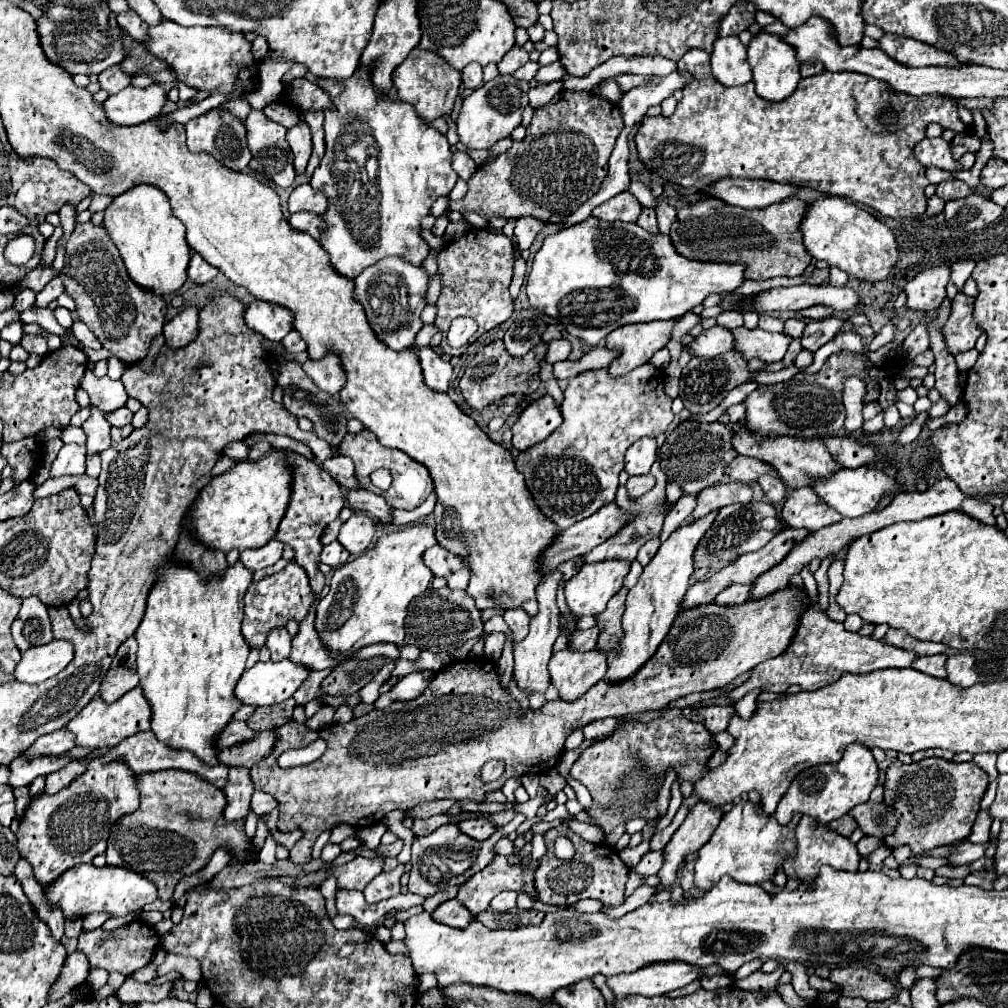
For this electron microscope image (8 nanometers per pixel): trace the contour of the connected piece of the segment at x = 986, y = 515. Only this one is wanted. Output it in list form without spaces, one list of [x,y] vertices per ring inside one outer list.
[[[963,500],[961,504],[961,510],[985,524],[995,524],[995,518],[993,518],[993,506],[987,504],[987,502],[977,502],[977,500]]]

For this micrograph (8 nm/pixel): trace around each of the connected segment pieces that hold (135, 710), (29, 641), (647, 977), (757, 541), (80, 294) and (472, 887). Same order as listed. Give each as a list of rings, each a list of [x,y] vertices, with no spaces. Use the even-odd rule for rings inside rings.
[[[133,688],[131,692],[127,692],[121,700],[117,700],[113,704],[107,704],[99,696],[95,696],[83,708],[83,712],[79,712],[79,716],[75,716],[75,720],[71,720],[71,724],[67,724],[67,728],[71,728],[71,732],[75,732],[77,746],[89,746],[89,748],[115,746],[121,740],[125,740],[141,730],[151,728],[151,704],[143,696],[141,688]]]
[[[35,596],[23,600],[19,616],[11,624],[11,634],[21,652],[47,644],[53,640],[51,632],[51,620],[47,614],[47,606],[39,602]]]
[[[679,960],[667,964],[653,964],[651,968],[643,968],[643,972],[611,976],[607,978],[607,986],[615,996],[643,994],[643,996],[661,996],[671,990],[683,988],[693,980],[699,980],[703,970],[699,966],[683,964]]]
[[[747,502],[747,504],[731,504],[723,510],[719,510],[717,518],[713,520],[711,528],[705,532],[703,540],[697,544],[695,554],[693,554],[693,564],[695,568],[709,568],[713,572],[729,566],[735,558],[763,548],[779,530],[783,530],[783,524],[777,520],[777,512],[773,504],[767,502]],[[767,520],[773,520],[767,524]]]
[[[93,222],[77,224],[67,240],[65,266],[59,274],[65,292],[77,304],[77,316],[99,338],[103,348],[111,350],[121,362],[133,364],[147,356],[151,340],[163,330],[167,304],[163,298],[139,288],[127,274],[121,254],[109,238],[105,226]]]
[[[497,856],[491,868],[477,872],[465,884],[459,886],[457,900],[465,908],[469,908],[473,916],[477,916],[489,906],[493,896],[497,896],[503,890],[525,892],[531,898],[537,898],[537,892],[533,886],[537,866],[539,866],[539,860],[531,860],[529,866],[523,866],[523,862],[511,864],[507,856]]]

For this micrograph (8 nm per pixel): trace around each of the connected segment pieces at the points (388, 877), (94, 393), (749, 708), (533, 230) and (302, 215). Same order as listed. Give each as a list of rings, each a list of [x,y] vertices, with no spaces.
[[[399,864],[395,870],[391,872],[381,872],[377,874],[369,884],[367,888],[363,890],[365,894],[365,900],[367,902],[381,902],[385,898],[391,898],[391,896],[397,896],[399,894],[399,880],[401,880],[401,874],[405,872],[405,864]]]
[[[85,370],[85,376],[81,378],[81,388],[91,396],[91,404],[97,406],[101,412],[113,412],[115,408],[125,406],[127,392],[121,382],[113,382],[109,376],[97,378],[93,370]]]
[[[755,689],[747,693],[743,698],[734,704],[737,714],[743,719],[749,719],[756,710],[757,697],[763,690]]]
[[[523,216],[523,218],[519,218],[517,224],[515,224],[515,236],[517,236],[517,240],[519,240],[519,248],[521,248],[521,250],[527,250],[527,248],[533,244],[535,236],[539,234],[539,230],[541,230],[543,226],[545,226],[545,222],[543,222],[543,220],[537,220],[537,218],[533,218],[533,216]]]
[[[299,212],[299,214],[291,214],[289,216],[289,224],[295,228],[295,230],[301,230],[301,232],[307,232],[309,236],[313,236],[315,240],[321,240],[323,232],[325,232],[325,222],[311,214],[311,212]]]

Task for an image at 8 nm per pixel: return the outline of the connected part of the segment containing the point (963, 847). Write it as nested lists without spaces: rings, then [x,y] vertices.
[[[991,838],[987,844],[971,844],[971,842],[959,842],[955,852],[949,856],[949,862],[951,864],[969,864],[969,862],[975,862],[979,858],[985,856],[985,850],[991,846]]]

